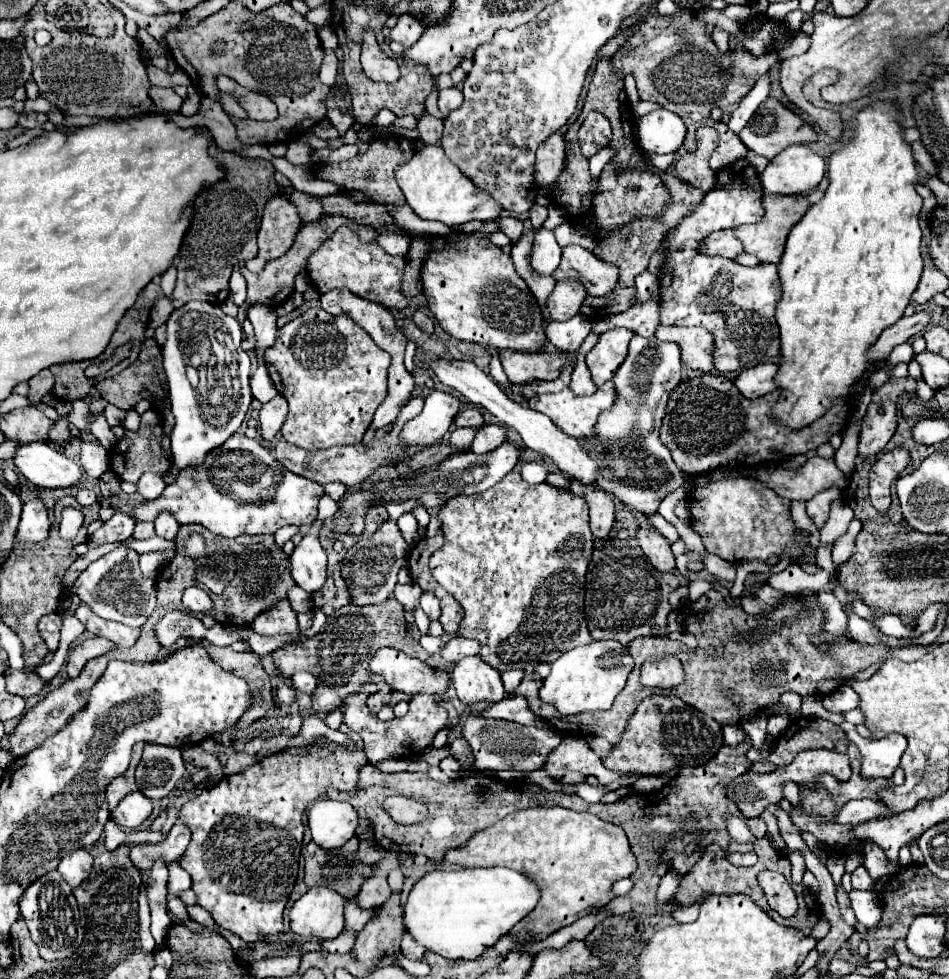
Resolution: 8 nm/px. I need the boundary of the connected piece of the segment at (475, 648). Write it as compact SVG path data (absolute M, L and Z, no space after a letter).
M453 636L441 648L441 656L451 664L457 664L459 660L463 660L467 656L475 656L477 652L479 652L479 644L475 640L467 640L467 638L461 638L461 636Z

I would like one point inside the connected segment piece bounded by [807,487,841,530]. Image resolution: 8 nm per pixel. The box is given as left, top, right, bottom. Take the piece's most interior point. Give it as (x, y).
(818, 508)

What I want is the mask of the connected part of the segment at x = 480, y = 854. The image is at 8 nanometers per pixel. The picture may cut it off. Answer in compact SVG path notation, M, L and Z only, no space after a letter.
M559 806L511 812L487 830L477 832L465 848L449 850L445 862L475 868L507 866L535 880L541 888L541 900L537 908L511 930L519 942L543 940L581 916L607 906L615 898L613 884L621 878L629 878L637 868L627 836L619 826L593 814Z

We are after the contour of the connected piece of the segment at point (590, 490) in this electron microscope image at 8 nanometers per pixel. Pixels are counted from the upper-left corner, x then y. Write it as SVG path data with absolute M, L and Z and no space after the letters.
M571 480L571 492L583 496L589 504L589 526L593 536L605 538L615 522L615 504L613 498L603 492L597 486L585 486L579 484L577 480Z

